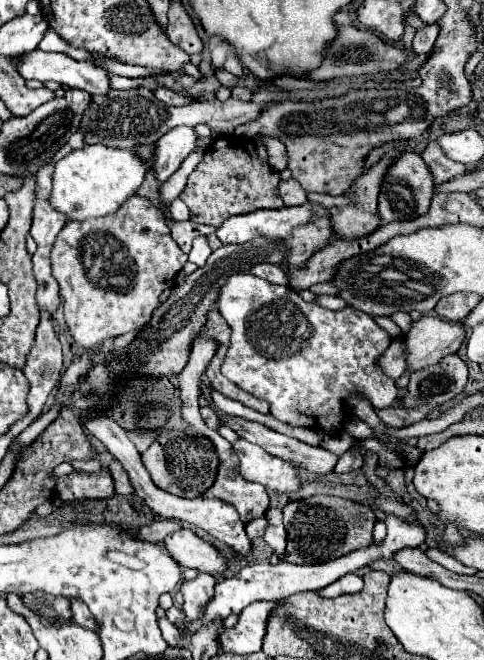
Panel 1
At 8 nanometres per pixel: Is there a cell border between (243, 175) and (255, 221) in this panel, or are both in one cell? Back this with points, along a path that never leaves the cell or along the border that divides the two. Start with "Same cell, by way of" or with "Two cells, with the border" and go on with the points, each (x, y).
Two cells, with the border (217, 229), (226, 220), (228, 220), (228, 218), (231, 218), (232, 216), (249, 214), (250, 212), (255, 212), (261, 209), (283, 208), (285, 205)

